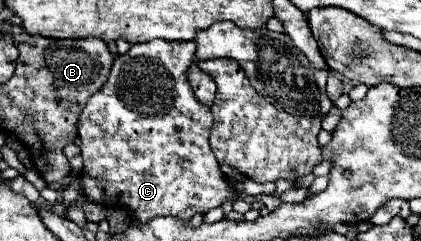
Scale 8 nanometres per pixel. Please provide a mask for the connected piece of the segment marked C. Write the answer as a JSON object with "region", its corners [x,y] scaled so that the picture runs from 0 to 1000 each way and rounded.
{"region":[[[359,166],[316,183],[302,224],[273,241],[254,349],[207,415],[183,506],[197,647],[188,739],[197,805],[216,838],[249,863],[292,863],[316,921],[344,929],[373,896],[416,896],[449,921],[463,888],[487,888],[539,830],[558,838],[582,813],[582,797],[558,797],[520,705],[496,606],[506,473],[496,440],[463,407],[444,340],[444,282],[463,257],[463,199],[463,174]]]}

